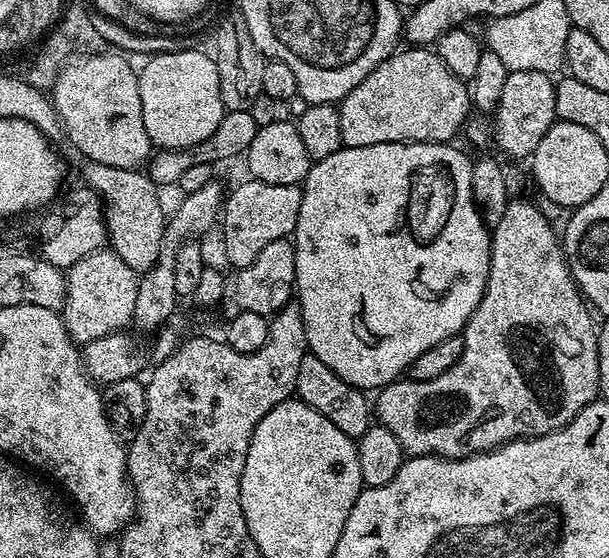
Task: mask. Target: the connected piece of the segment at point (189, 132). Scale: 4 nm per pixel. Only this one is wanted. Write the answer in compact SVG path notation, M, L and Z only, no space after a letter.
M198 48L157 53L146 58L138 70L141 91L141 115L152 146L161 149L184 149L209 139L224 115L221 83L215 58Z

